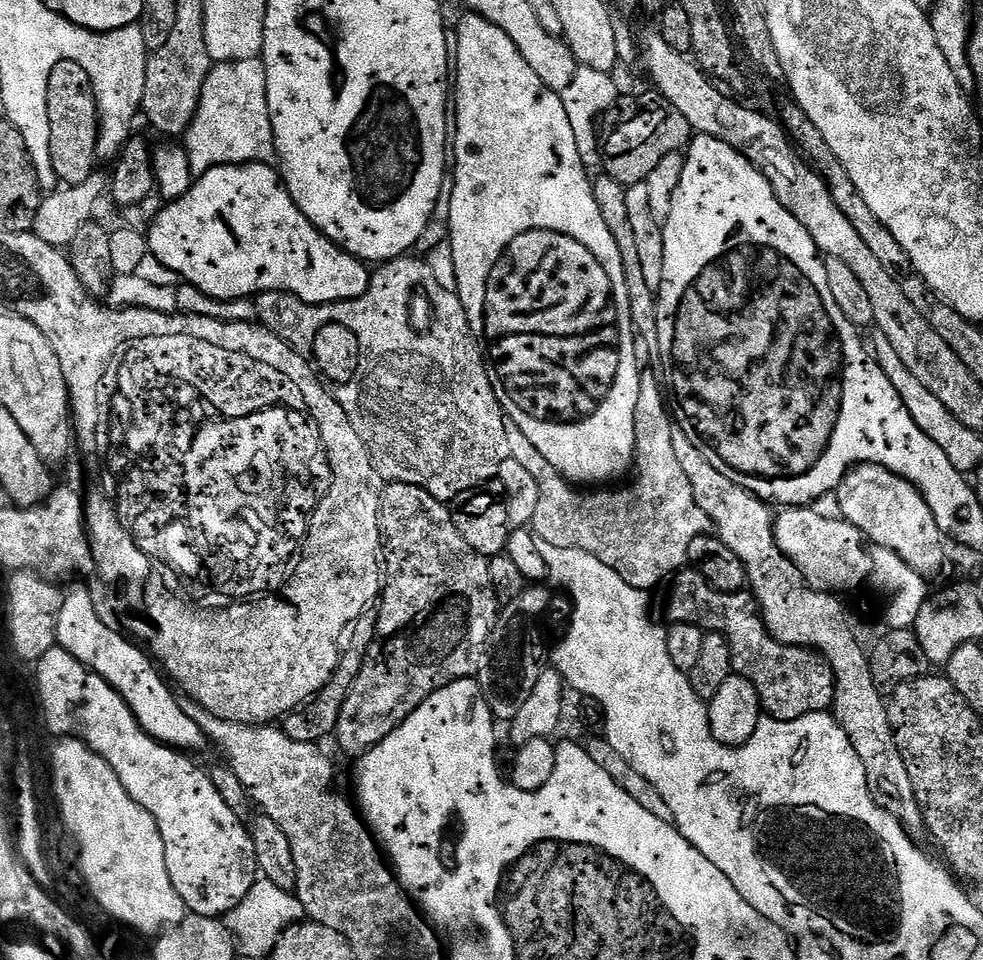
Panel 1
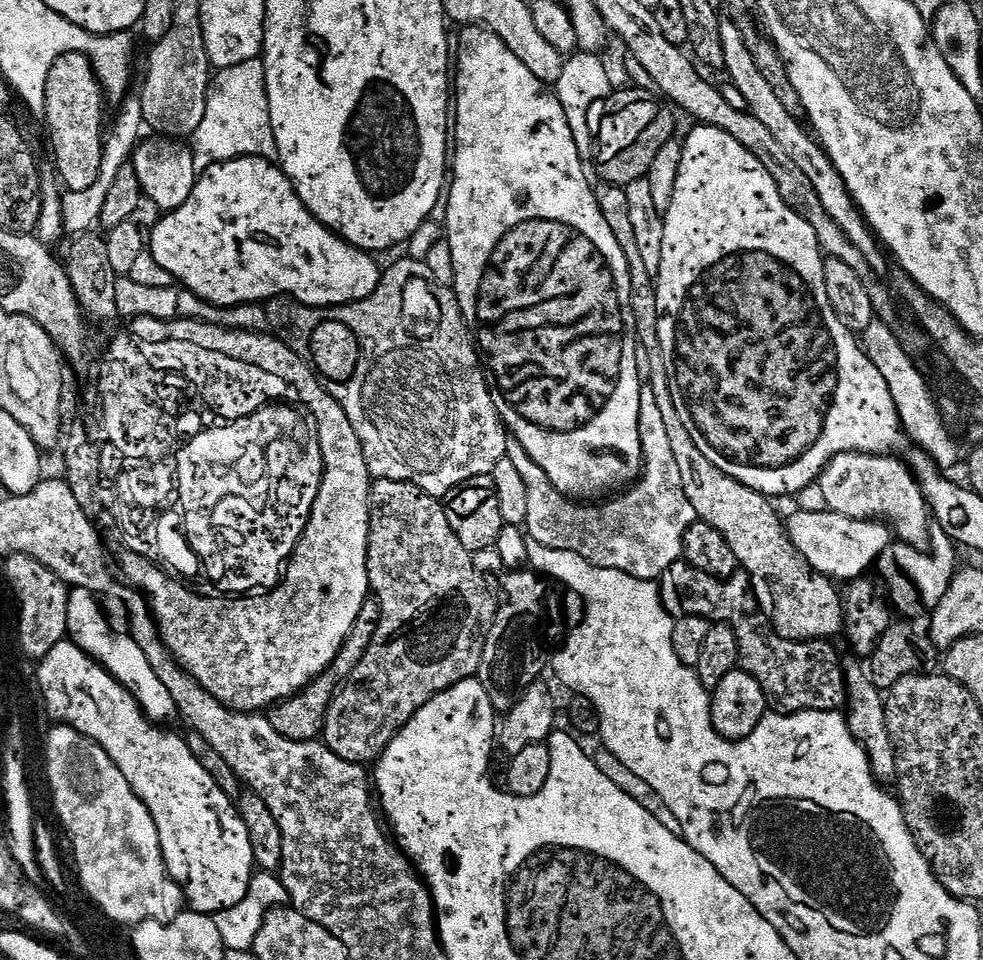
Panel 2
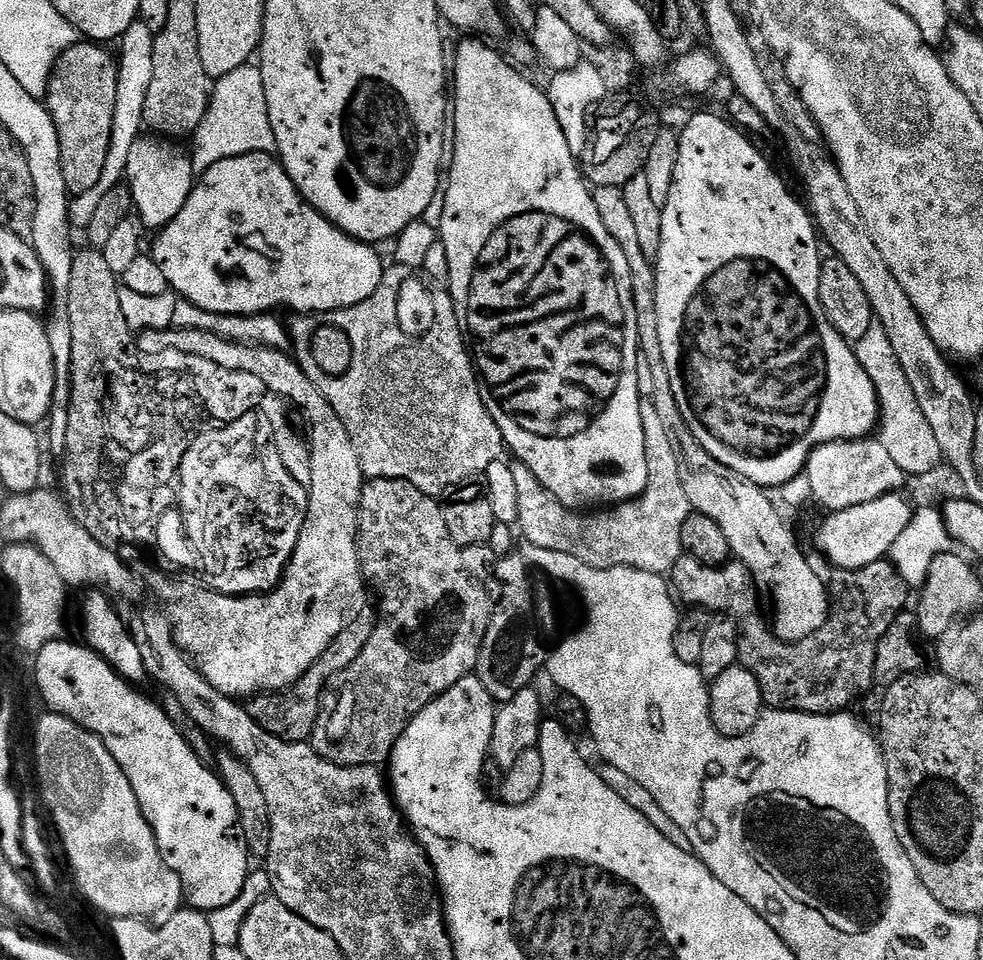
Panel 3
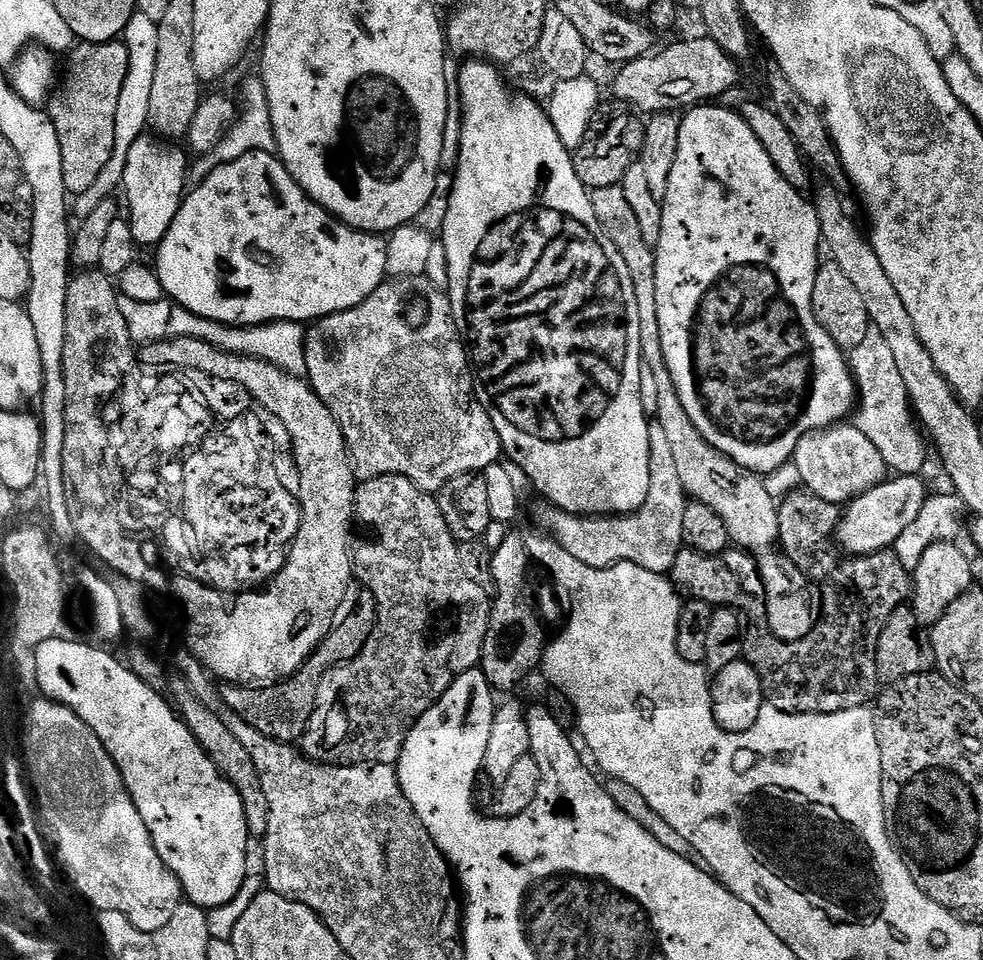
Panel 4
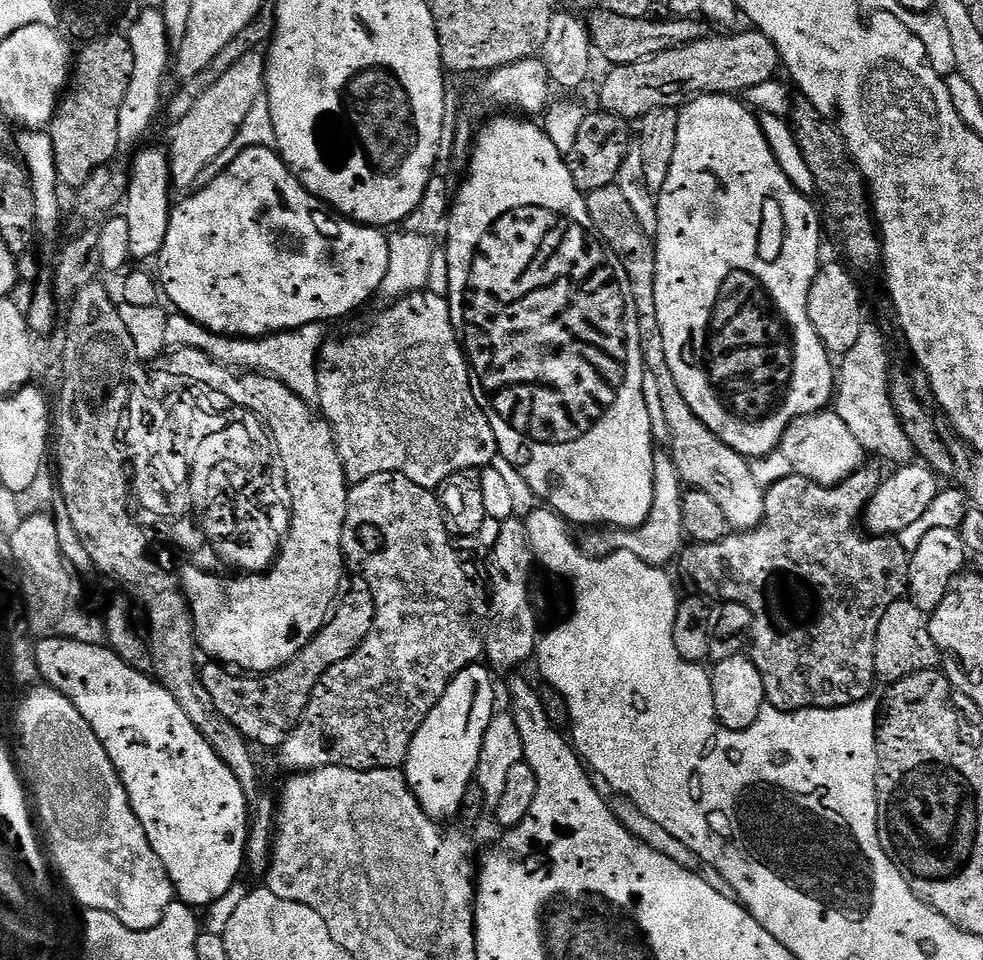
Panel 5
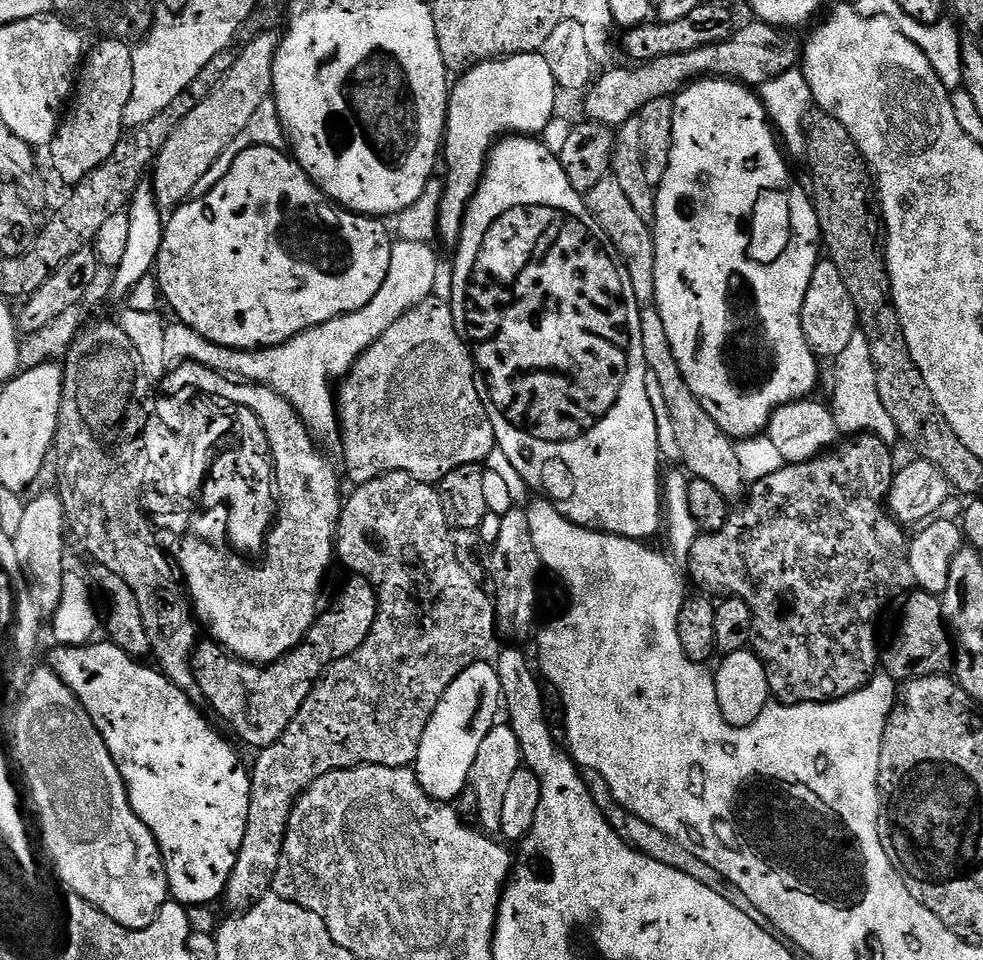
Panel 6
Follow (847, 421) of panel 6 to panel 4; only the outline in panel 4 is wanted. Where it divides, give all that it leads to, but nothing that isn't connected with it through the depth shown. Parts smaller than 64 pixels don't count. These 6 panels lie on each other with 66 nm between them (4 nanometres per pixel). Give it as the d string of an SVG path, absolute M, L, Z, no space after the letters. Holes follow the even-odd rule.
M875 326L869 327L865 340L857 348L851 349L850 367L858 393L858 407L854 412L856 427L870 438L870 442L874 442L878 454L882 454L886 466L893 473L901 476L923 473L924 463L928 460L928 452L924 449L926 436L921 425L914 422L906 382L902 382L902 374L898 374L890 345Z

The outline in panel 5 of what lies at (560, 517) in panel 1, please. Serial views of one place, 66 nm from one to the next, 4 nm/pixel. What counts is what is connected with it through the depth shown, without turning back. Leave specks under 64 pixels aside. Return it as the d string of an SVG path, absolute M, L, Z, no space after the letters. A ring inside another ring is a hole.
M657 451L654 455L654 502L646 522L637 528L623 530L588 530L582 536L582 547L590 556L609 556L611 552L629 552L642 562L657 566L668 566L675 561L682 551L686 537L682 526L682 498L685 489L671 455L667 451Z

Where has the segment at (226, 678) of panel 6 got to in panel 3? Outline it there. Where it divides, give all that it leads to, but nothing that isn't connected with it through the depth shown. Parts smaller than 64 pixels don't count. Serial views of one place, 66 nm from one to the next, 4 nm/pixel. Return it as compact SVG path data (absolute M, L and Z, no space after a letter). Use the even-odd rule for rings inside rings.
M375 607L362 608L345 623L338 638L325 650L322 658L318 658L318 662L312 664L310 670L306 670L306 674L302 674L302 678L298 678L288 688L279 692L265 692L251 697L247 710L254 718L254 722L262 726L262 730L282 738L282 742L303 744L311 741L312 731L318 722L318 716L324 706L324 698L330 685L347 670L350 662L358 662L358 654L366 650L366 642L370 642L370 634L374 634L376 629L377 609Z

